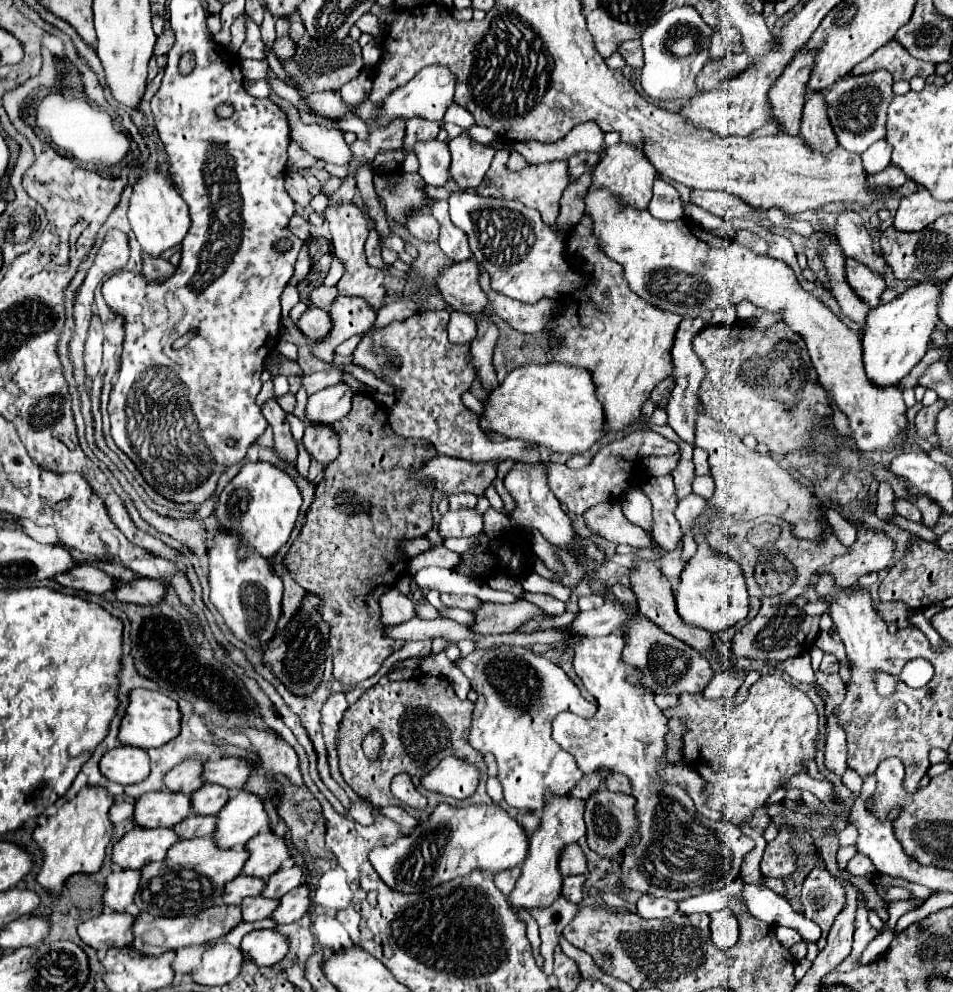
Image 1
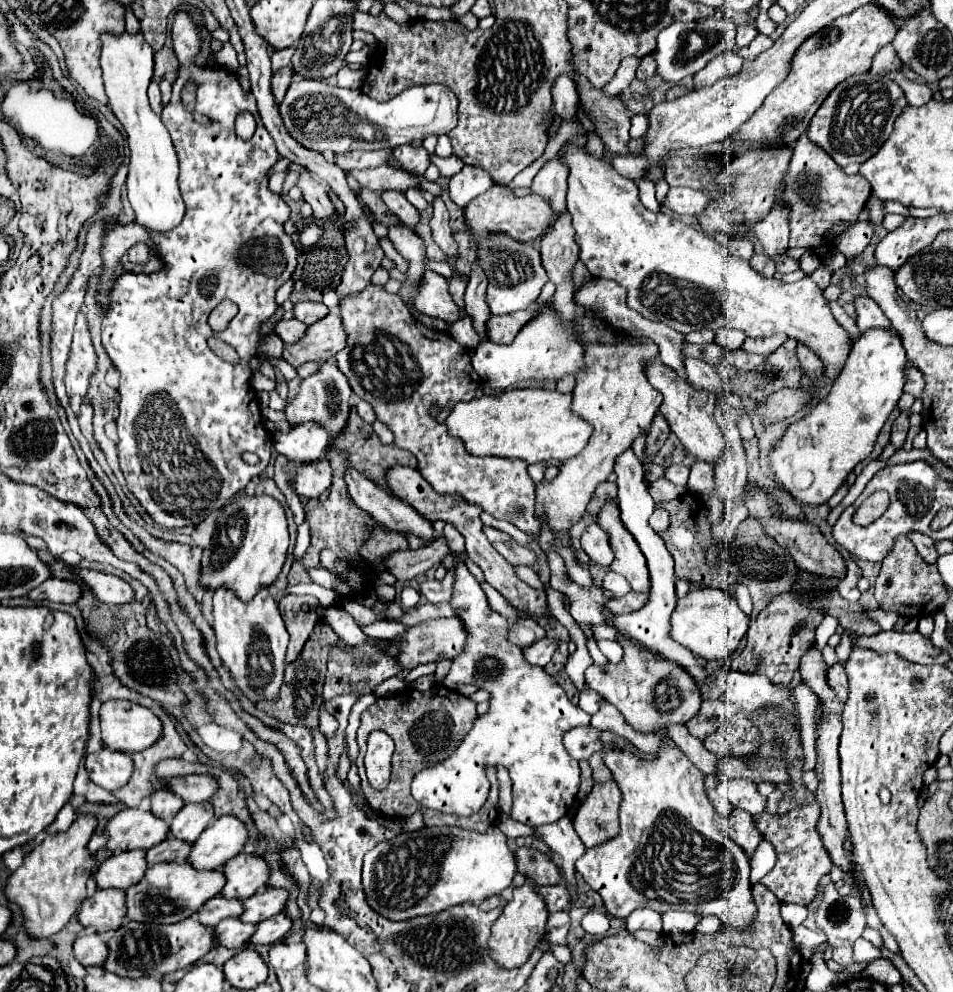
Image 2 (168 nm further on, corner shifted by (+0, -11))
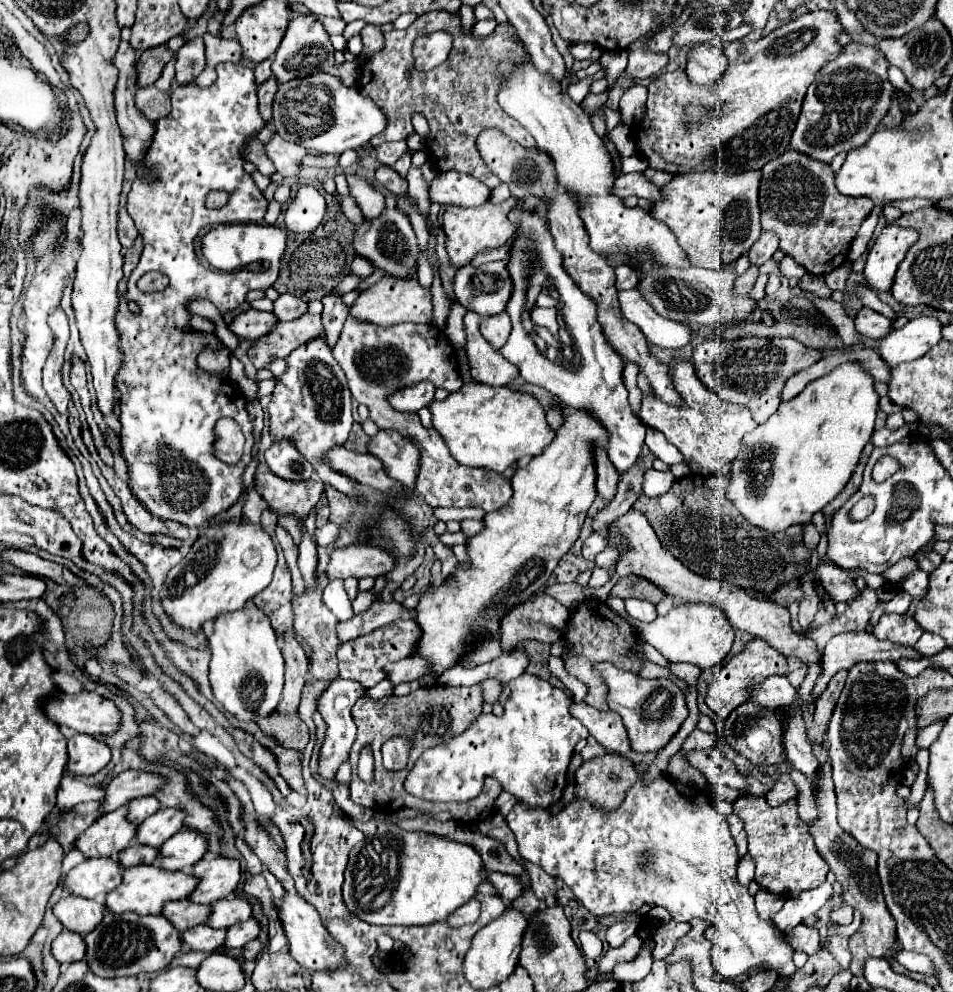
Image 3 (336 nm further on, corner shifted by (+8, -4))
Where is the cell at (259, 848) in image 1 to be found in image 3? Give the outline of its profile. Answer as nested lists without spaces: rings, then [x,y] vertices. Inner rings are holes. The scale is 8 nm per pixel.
[[[231,858],[199,860],[193,866],[191,874],[199,878],[199,884],[189,896],[189,900],[195,904],[213,904],[229,896],[241,880],[239,860],[231,860]]]

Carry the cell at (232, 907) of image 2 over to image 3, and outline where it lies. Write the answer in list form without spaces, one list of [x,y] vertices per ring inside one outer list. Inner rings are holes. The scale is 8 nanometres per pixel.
[[[177,900],[177,902],[165,902],[161,914],[177,930],[189,930],[197,924],[205,924],[205,918],[209,918],[209,906],[193,904],[189,900]]]

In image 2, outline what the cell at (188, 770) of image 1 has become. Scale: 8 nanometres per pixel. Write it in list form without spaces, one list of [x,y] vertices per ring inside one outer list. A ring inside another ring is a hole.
[[[165,787],[157,789],[151,797],[151,811],[165,821],[171,821],[181,811],[183,805],[185,801],[181,801],[181,797],[177,797],[171,789],[165,789]]]

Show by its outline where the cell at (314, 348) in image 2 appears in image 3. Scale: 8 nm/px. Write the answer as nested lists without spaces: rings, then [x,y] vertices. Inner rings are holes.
[[[303,314],[291,322],[277,322],[271,332],[257,338],[249,348],[249,360],[255,368],[265,368],[275,358],[287,358],[297,346],[309,342],[309,338],[323,336],[323,324],[319,314]]]

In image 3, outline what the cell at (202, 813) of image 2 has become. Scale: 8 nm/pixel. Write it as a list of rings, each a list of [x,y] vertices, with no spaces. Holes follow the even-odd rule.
[[[161,808],[137,826],[135,840],[139,844],[159,848],[167,838],[171,838],[183,828],[183,818],[185,818],[185,812],[181,810]]]

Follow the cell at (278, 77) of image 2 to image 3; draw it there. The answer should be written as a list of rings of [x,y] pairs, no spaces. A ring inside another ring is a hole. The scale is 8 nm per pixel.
[[[269,78],[267,82],[263,82],[257,90],[257,98],[259,98],[259,114],[265,122],[271,120],[271,102],[275,98],[275,92],[277,92],[279,84],[275,78]]]

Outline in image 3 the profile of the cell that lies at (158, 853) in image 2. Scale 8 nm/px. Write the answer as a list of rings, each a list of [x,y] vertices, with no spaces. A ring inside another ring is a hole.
[[[133,842],[133,846],[125,848],[117,856],[117,862],[121,864],[121,868],[129,868],[139,864],[153,864],[153,858],[157,858],[157,850],[153,850],[151,846],[141,846],[139,842]]]

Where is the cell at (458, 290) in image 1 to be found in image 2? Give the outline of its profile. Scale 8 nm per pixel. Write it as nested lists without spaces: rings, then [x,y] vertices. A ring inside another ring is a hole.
[[[427,271],[423,281],[425,285],[421,287],[417,299],[413,301],[415,309],[423,315],[455,323],[461,317],[461,309],[449,293],[449,281],[435,271]]]

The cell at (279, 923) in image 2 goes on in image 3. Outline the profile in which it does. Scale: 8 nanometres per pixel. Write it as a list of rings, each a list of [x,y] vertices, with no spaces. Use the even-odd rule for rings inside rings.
[[[247,920],[247,922],[241,922],[237,926],[231,926],[227,928],[227,936],[225,936],[225,948],[229,950],[235,950],[235,948],[243,948],[247,942],[255,940],[259,934],[259,924],[257,920]]]

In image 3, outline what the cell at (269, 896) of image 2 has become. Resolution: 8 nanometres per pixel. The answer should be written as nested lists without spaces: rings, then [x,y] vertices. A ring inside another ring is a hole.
[[[233,896],[233,898],[223,898],[211,904],[211,914],[207,924],[211,928],[229,928],[237,922],[245,922],[251,918],[251,906],[247,904],[245,898]]]

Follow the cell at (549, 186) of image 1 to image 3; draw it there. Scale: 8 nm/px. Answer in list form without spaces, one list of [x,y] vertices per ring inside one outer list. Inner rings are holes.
[[[509,198],[509,200],[501,202],[501,204],[485,202],[485,204],[477,206],[477,208],[459,208],[459,206],[453,208],[453,206],[447,206],[445,212],[443,212],[441,228],[443,228],[443,234],[445,234],[445,248],[447,248],[451,266],[455,266],[455,268],[467,266],[467,264],[471,264],[471,260],[477,254],[503,246],[513,236],[513,230],[515,230],[515,226],[507,218],[507,214],[509,214],[509,210],[513,206],[515,206],[515,198]]]

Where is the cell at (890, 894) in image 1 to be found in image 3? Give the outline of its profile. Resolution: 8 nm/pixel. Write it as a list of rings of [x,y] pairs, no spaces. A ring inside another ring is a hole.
[[[897,952],[895,960],[899,960],[901,966],[905,966],[905,970],[913,972],[913,974],[925,974],[925,976],[935,976],[935,970],[931,966],[931,960],[927,956],[921,956],[917,952]]]

